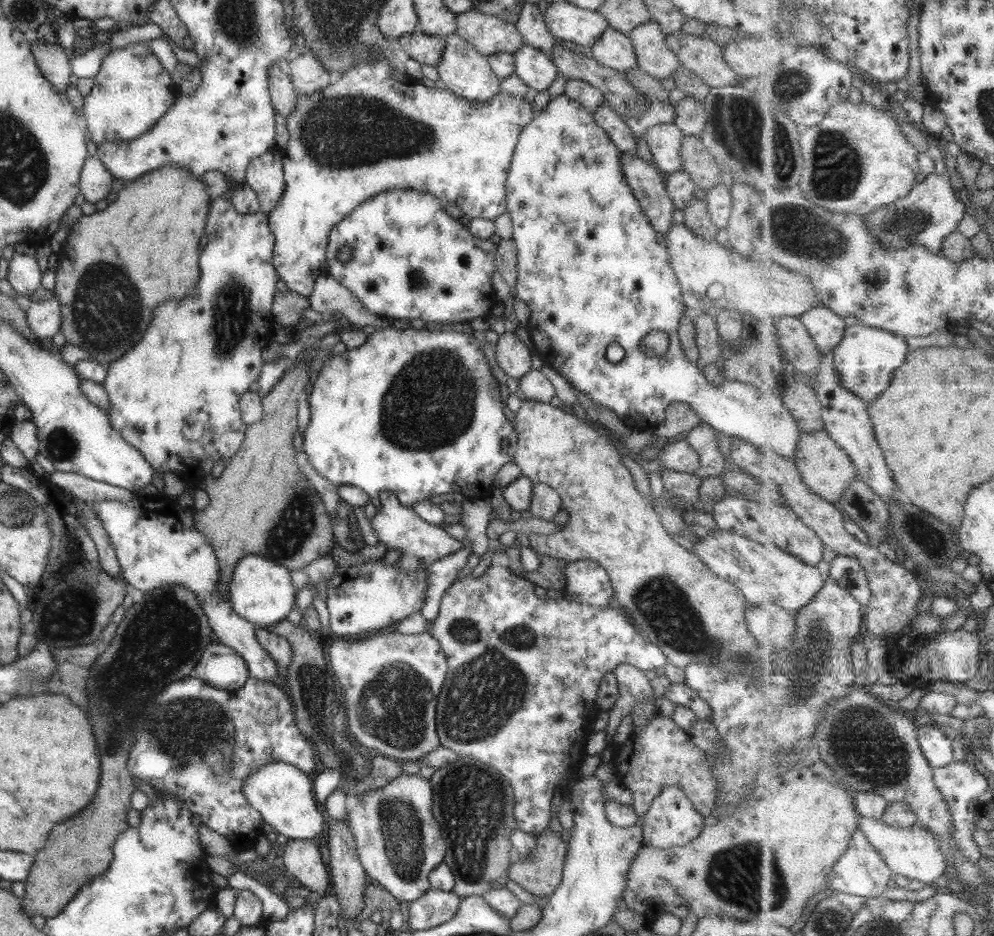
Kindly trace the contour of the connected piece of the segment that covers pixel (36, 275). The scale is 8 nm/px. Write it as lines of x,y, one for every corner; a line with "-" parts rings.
13,253
8,262
6,279
14,294
29,299
40,287
41,270
35,257

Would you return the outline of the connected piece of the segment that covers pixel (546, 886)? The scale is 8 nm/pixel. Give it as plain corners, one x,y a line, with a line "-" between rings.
549,828
534,835
534,839
533,850
510,863
506,873
509,880
513,880
525,892
547,897
562,879
566,843

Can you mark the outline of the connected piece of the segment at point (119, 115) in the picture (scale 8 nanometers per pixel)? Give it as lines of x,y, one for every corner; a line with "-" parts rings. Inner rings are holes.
145,42
118,49
101,60
99,71
92,78
91,91
82,98
87,135
95,145
139,138
157,123
175,101
171,76
163,70

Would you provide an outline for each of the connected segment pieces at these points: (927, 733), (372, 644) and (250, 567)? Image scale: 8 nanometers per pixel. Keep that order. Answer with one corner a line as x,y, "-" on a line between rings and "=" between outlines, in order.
923,725
920,729
920,745
925,758
933,768
941,768
955,761
953,742
947,738
945,732
934,725
=
390,629
355,639
337,638
328,651
331,672
344,695
346,725
361,750
399,762
415,762
440,747
435,732
435,707
447,665
444,652
428,632
400,634
=
246,554
235,564
228,582
230,606
238,617
253,623
257,628
275,624
287,617
294,607
296,590
293,588
290,571
258,554

